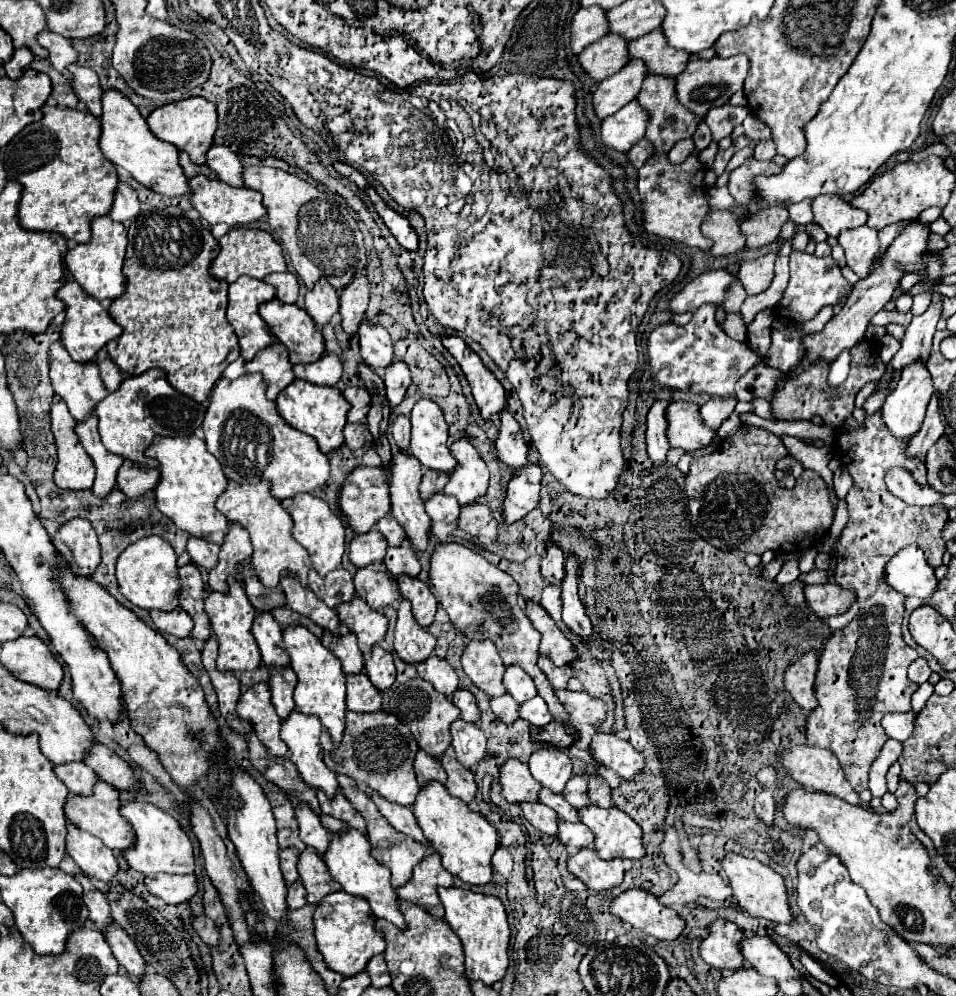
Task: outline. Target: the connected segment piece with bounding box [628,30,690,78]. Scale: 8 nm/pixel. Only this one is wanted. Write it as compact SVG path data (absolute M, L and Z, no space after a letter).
M654 30L650 34L636 38L636 40L630 40L628 56L640 58L646 64L648 74L672 76L672 78L678 76L690 60L690 54L670 48L660 30Z

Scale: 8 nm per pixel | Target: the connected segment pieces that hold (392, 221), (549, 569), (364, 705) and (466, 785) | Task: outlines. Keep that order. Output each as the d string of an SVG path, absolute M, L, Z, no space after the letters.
M368 188L368 192L370 192L370 200L372 200L376 212L378 212L380 218L386 222L388 230L390 230L392 236L398 240L398 244L400 244L402 248L406 248L406 250L416 250L416 248L418 248L418 236L416 236L414 228L408 224L408 220L406 220L404 216L396 214L392 208L388 208L388 206L384 204L384 200L376 194L376 190L370 190L370 188Z
M546 546L546 558L542 560L542 576L550 586L562 586L564 578L564 554L558 546Z
M360 672L360 674L348 674L346 676L346 706L352 712L376 712L380 710L382 704L382 694L378 688L374 688L374 684L370 682L370 678Z
M452 746L444 752L440 762L448 774L446 784L444 784L448 788L448 792L464 802L470 802L476 794L476 782L474 782L472 770L466 768L464 764L458 764L458 758L456 758L456 752Z

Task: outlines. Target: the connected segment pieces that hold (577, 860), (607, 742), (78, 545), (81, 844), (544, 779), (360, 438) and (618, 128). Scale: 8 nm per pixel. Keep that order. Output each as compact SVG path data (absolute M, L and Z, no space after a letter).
M582 848L578 850L578 854L570 856L568 870L576 878L580 878L588 890L594 890L594 892L618 886L624 876L624 866L620 858L602 860L594 852L594 848Z
M596 732L590 742L590 754L626 780L634 778L644 768L644 756L638 754L628 740L622 740L612 732Z
M72 518L60 526L52 538L60 556L76 564L74 572L78 576L90 576L100 564L100 544L92 524L84 518Z
M68 824L66 852L72 856L72 860L80 866L80 870L88 878L110 882L118 874L118 862L116 862L114 852L106 848L102 840L78 830L72 824Z
M542 748L532 752L528 760L532 776L552 792L562 792L572 776L572 764L566 752L560 748Z
M346 424L346 428L344 428L344 446L348 446L350 450L358 450L364 444L366 444L364 426L362 424Z
M636 100L620 108L616 114L608 116L600 124L600 140L602 146L612 148L616 152L628 152L634 144L638 144L646 132L648 116L640 108Z

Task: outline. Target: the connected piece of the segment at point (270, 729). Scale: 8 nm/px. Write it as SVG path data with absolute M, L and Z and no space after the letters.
M266 682L254 684L246 692L242 692L236 704L236 714L254 726L254 732L260 738L260 742L274 756L284 756L288 752L286 744L280 738L282 720L274 712L274 706L270 702L270 688Z

